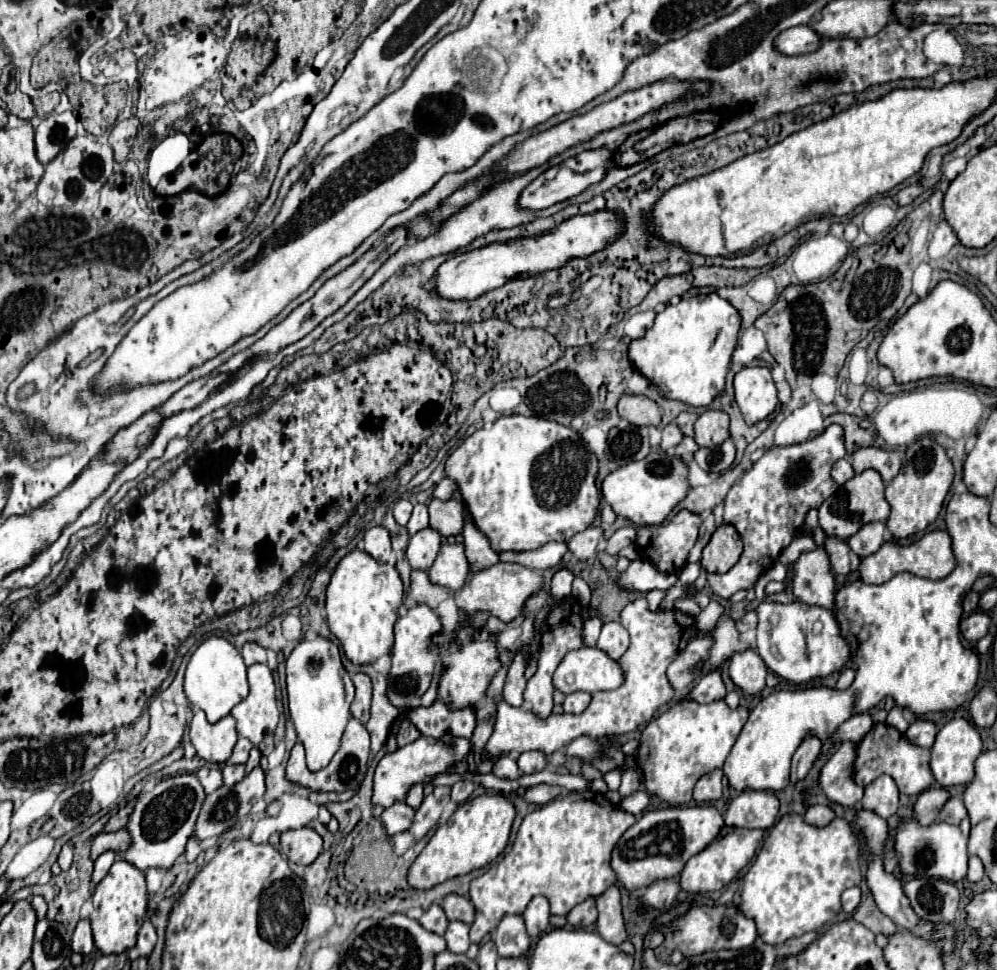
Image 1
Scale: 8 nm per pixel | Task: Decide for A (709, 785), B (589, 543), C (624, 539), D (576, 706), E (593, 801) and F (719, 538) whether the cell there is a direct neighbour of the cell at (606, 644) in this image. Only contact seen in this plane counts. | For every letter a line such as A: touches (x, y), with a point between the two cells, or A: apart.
A: apart
B: apart
C: apart
D: apart
E: apart
F: apart

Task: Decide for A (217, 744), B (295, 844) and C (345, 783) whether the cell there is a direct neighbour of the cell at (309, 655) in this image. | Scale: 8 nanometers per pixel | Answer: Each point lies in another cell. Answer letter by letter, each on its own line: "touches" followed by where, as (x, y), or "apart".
A: apart
B: apart
C: touches (332, 755)

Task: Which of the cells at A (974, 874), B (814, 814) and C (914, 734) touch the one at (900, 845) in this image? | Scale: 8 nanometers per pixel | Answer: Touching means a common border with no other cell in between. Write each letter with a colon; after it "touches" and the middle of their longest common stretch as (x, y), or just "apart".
A: touches (967, 866)
B: apart
C: apart

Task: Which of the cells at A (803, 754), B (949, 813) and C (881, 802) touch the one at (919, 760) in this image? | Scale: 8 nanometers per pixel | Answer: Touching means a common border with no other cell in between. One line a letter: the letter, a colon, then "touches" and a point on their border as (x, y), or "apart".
A: apart
B: apart
C: touches (890, 776)

